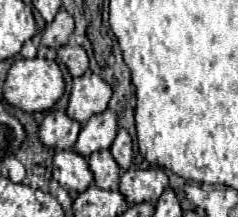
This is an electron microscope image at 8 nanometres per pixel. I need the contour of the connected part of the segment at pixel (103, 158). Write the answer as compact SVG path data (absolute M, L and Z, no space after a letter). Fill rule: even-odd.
M99 150L89 156L89 164L95 176L95 186L107 188L107 190L117 190L119 188L119 166L115 158L111 156L109 150Z

